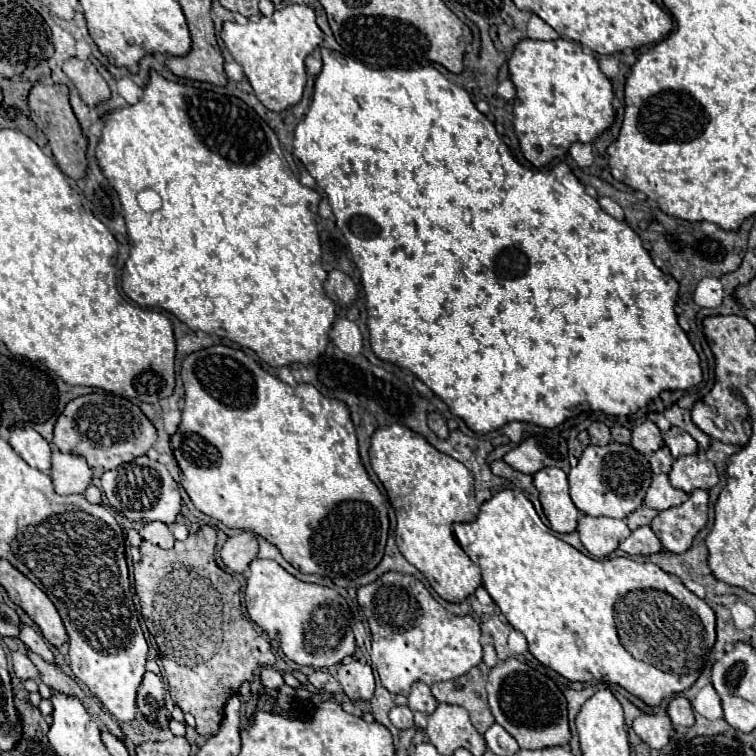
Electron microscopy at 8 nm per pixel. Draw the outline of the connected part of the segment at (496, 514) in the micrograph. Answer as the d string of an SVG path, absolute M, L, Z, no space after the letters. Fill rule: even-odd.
M498 491L480 507L476 521L454 523L454 535L464 553L482 569L482 585L500 607L506 621L526 637L528 651L542 665L554 669L568 681L602 681L620 685L646 705L656 707L664 697L686 689L678 675L692 673L692 683L698 679L708 651L716 643L716 617L712 607L688 591L680 579L662 571L654 563L636 563L628 557L592 559L580 553L550 533L534 505L520 491ZM628 605L632 607L630 617L622 613ZM674 609L678 609L678 619L670 619L670 623L668 611L672 613Z

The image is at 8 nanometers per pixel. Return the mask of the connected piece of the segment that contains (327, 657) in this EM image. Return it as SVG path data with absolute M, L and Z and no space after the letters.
M254 559L250 563L244 605L248 617L270 639L278 641L284 655L298 665L314 669L334 667L356 649L352 631L354 617L350 615L346 599L330 587L302 583L272 559Z

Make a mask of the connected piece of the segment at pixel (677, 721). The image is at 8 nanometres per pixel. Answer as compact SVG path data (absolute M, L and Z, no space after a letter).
M676 695L670 705L668 705L668 717L674 725L674 729L680 727L692 727L694 725L694 713L692 713L692 705L686 697Z

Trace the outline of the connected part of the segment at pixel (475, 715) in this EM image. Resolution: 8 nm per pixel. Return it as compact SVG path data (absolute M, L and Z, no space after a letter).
M478 663L458 679L434 683L432 695L436 697L438 703L460 705L468 709L472 725L476 727L478 733L484 733L494 723L486 699L486 687L484 687L486 679L488 679L488 667L484 663Z

